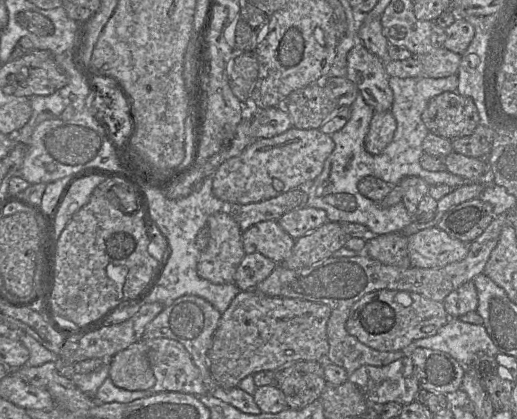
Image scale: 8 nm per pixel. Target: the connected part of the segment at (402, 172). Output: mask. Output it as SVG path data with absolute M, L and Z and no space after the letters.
M454 74L454 75L451 75L451 76L448 76L448 77L444 77L444 78L430 78L430 77L427 77L427 76L410 77L410 78L390 77L389 78L389 85L390 85L390 87L393 91L393 95L394 95L394 100L393 100L393 105L392 105L391 112L392 112L392 114L394 115L394 117L397 121L397 128L396 128L396 132L395 132L395 135L394 135L394 138L393 138L392 142L386 147L386 149L383 151L383 153L381 153L379 155L372 155L365 148L365 138L368 134L370 123L371 123L371 120L374 116L375 111L371 106L369 106L366 103L362 94L359 93L356 100L354 101L354 103L351 106L351 118L349 119L347 124L341 130L339 130L339 131L337 131L337 132L335 132L334 134L331 135L331 137L333 138L333 141L335 143L335 148L334 148L333 152L330 154L330 156L326 159L321 174L314 181L309 183L308 185L306 185L304 187L299 187L299 188L307 188L307 192L308 192L307 206L325 210L326 213L327 213L327 216L328 216L328 221L338 222L338 223L351 222L351 223L363 224L369 229L370 236L379 236L379 235L384 235L384 234L389 234L389 233L399 233L400 231L402 231L405 227L407 227L414 220L414 217L411 216L408 213L408 211L407 211L407 209L406 209L406 207L405 207L405 205L403 204L402 201L399 202L398 204L394 205L394 206L391 206L391 207L388 207L388 208L383 208L379 205L379 203L363 196L358 190L358 183L364 177L374 176L374 177L382 179L383 181L389 183L392 186L394 186L396 184L399 184L399 182L403 178L409 177L409 176L420 177L420 178L424 179L430 186L445 184L445 185L451 187L451 189L456 189L456 188L461 187L461 186L465 185L466 183L468 183L468 181L466 181L462 177L460 177L458 175L455 175L455 174L453 174L453 173L451 173L447 170L437 171L437 172L427 171L427 170L423 169L421 164L420 164L420 158L421 158L422 154L424 153L423 142L424 142L424 139L426 138L426 136L429 133L428 128L426 127L426 125L424 124L424 122L422 120L422 114L424 112L424 110L426 109L429 101L432 98L434 98L435 96L437 96L441 93L447 92L447 91L449 91L449 92L456 92L457 91L457 88L458 88L458 76L457 76L457 74Z

